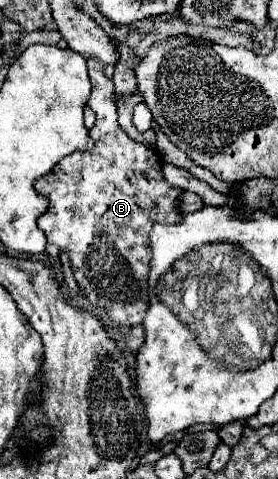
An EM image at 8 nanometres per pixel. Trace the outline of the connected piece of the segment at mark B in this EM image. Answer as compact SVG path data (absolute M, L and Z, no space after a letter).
M86 59L92 81L92 93L88 107L96 113L96 123L90 129L94 147L88 151L76 151L66 155L50 175L40 177L34 189L50 197L48 211L38 219L38 227L44 231L48 243L58 245L70 255L72 271L78 287L84 291L92 305L100 305L110 313L110 319L118 325L142 325L148 309L148 233L150 223L178 223L180 211L180 187L172 187L162 175L162 157L154 147L136 143L118 125L118 113L114 105L114 83L104 75L104 63L98 59Z

